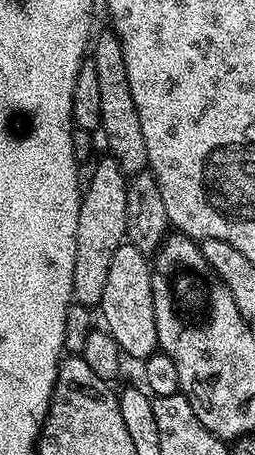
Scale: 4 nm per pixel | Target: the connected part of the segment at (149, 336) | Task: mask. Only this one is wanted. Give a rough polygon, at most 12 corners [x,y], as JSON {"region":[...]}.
{"region":[[125,241],[109,261],[106,330],[124,356],[160,350],[152,270]]}

